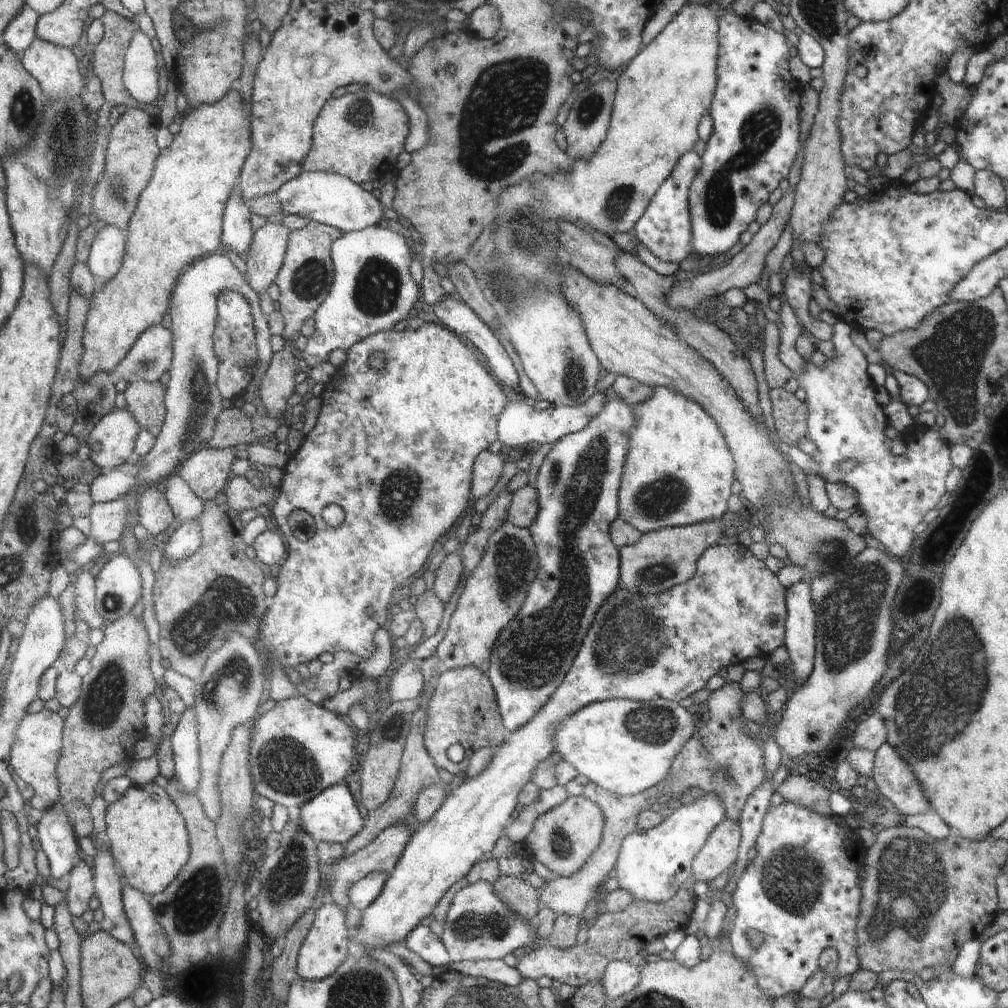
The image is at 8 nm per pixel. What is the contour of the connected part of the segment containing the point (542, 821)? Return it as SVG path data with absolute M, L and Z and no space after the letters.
M570 794L562 804L535 820L532 832L524 841L533 850L534 860L542 862L559 877L570 877L582 869L591 854L602 844L604 826L606 822L603 811L595 802L582 795Z

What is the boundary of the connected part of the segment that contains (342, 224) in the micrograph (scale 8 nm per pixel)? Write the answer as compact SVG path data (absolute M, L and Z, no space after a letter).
M301 172L298 177L294 177L278 189L276 194L281 209L288 212L288 215L300 215L310 221L336 227L344 233L378 225L384 218L384 207L379 198L374 197L357 182L338 173Z

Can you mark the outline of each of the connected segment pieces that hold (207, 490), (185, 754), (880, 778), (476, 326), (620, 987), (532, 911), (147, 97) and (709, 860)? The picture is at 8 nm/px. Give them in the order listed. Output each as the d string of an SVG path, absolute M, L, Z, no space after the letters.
M206 447L190 454L176 472L203 501L211 501L226 488L230 466L234 462L234 448Z
M186 707L180 716L170 739L175 762L174 779L187 793L192 794L200 780L196 709Z
M888 741L876 750L871 777L880 794L888 798L899 813L908 816L932 811L923 784Z
M445 294L436 304L433 304L433 309L436 316L438 316L438 320L443 322L444 326L447 326L448 329L450 328L450 330L459 334L474 348L480 350L484 362L488 364L492 374L495 374L500 382L510 386L510 388L518 389L518 373L504 346L498 341L498 338L489 329L489 326L459 296Z
M645 958L642 959L645 961L640 961L641 965L639 966L635 961L626 960L612 961L607 966L601 981L608 1000L617 999L636 988L642 978L642 970L647 963Z
M500 875L493 883L496 894L519 915L524 918L536 918L540 905L539 892L526 883L522 877Z
M138 31L127 52L125 83L141 103L156 103L160 98L160 64L152 39Z
M725 818L710 836L707 844L694 858L693 881L709 884L718 874L726 872L738 856L740 826L735 819Z

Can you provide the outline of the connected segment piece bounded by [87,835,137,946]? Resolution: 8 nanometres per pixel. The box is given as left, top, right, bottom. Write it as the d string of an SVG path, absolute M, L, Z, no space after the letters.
M95 835L100 852L92 859L96 875L97 897L101 901L105 918L101 922L93 921L87 936L95 932L107 930L117 939L135 946L136 935L127 913L124 900L124 876L114 853L109 847L105 835Z

